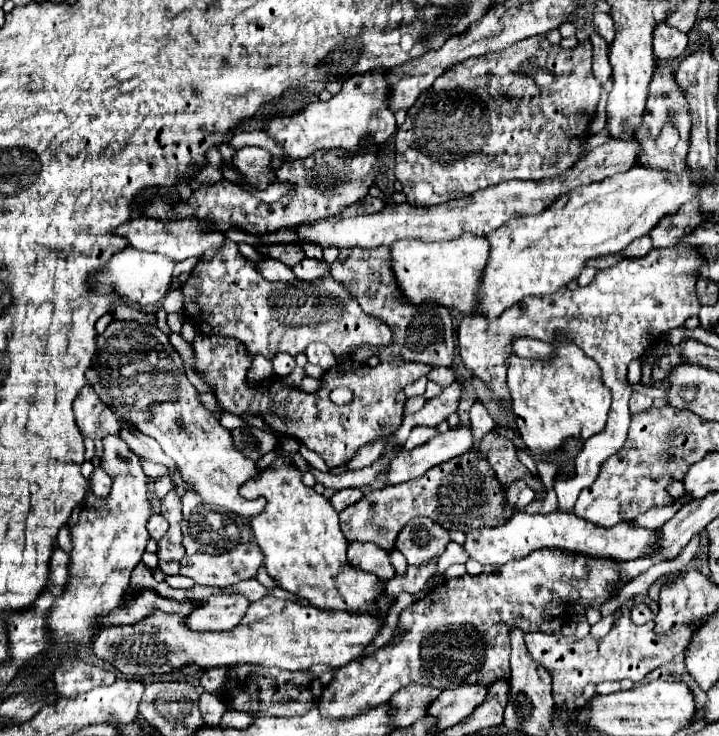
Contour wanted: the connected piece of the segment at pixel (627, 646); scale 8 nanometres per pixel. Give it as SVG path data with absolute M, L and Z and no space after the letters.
M638 595L622 605L622 617L614 623L608 635L596 639L592 635L586 635L584 639L576 637L554 637L546 633L526 633L526 647L534 661L544 665L548 673L552 675L552 693L556 705L576 699L582 695L586 685L596 685L600 681L622 681L632 679L634 683L642 681L652 669L662 667L664 663L670 663L674 657L682 655L686 645L690 643L692 631L686 625L674 627L666 635L656 635L652 631L654 621L646 625L634 625L630 619L630 611L638 603L648 603L648 607L656 613L656 603L650 601L646 595Z

